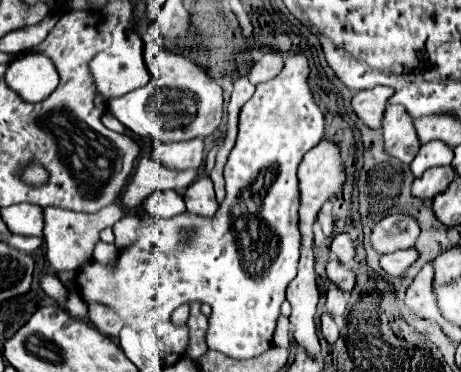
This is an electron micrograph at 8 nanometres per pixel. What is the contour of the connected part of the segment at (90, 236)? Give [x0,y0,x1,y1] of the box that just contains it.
[44,204,126,271]

